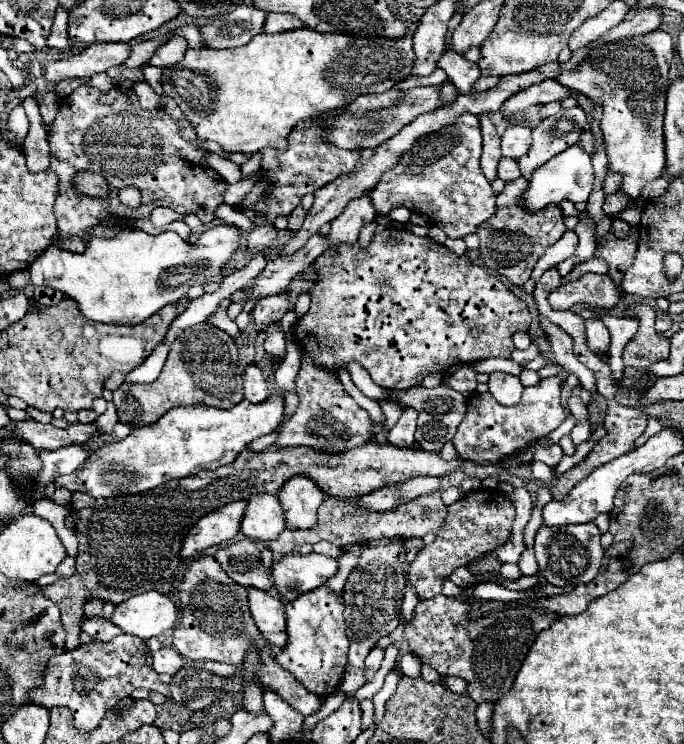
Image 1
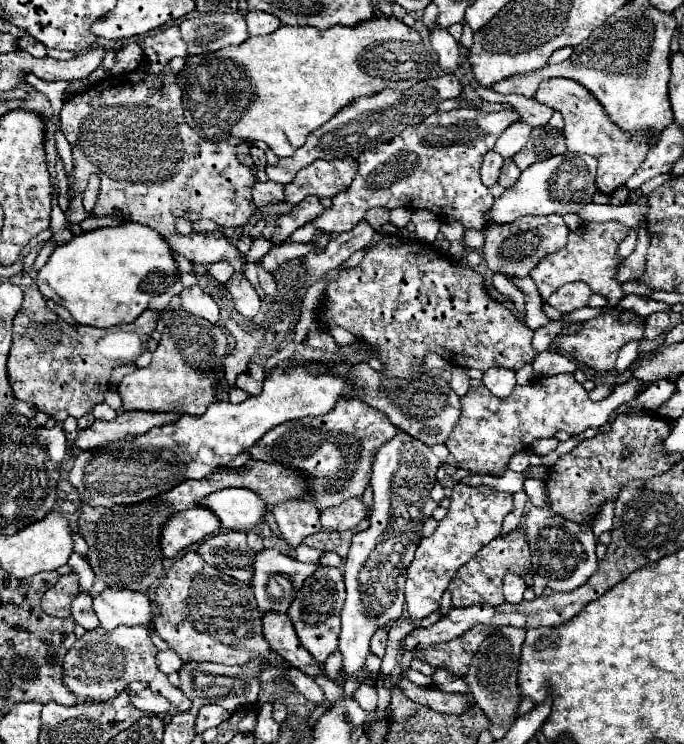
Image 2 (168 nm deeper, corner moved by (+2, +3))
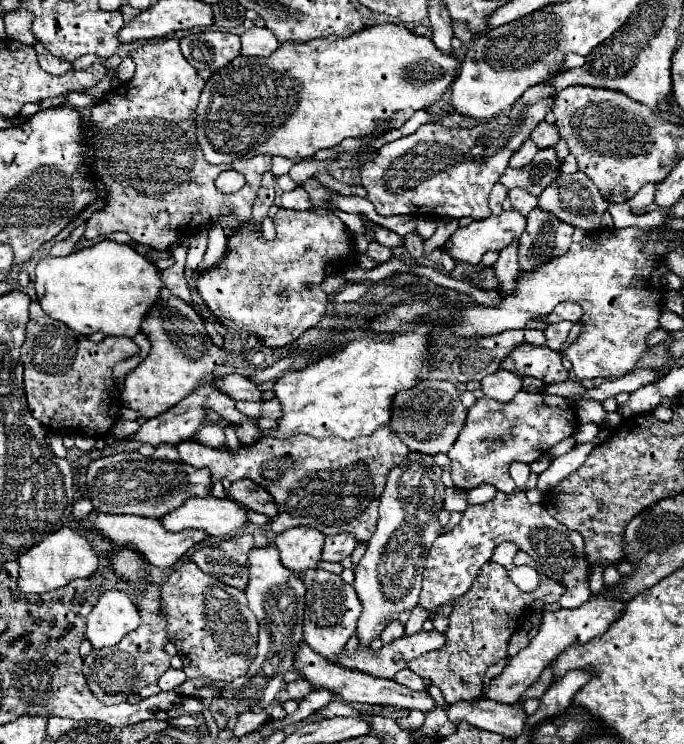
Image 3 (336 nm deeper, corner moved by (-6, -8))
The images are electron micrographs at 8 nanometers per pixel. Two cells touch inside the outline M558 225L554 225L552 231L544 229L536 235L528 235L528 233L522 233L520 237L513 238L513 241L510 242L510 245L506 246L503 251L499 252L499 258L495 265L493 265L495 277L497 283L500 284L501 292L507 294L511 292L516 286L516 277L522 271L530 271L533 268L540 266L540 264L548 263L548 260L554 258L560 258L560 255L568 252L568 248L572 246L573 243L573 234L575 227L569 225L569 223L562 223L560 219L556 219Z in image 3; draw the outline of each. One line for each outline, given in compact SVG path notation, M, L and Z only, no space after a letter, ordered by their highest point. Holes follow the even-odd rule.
M556 219L552 231L544 229L536 235L522 233L519 237L518 263L522 271L530 271L548 260L560 258L572 246L575 227Z
M513 238L510 245L506 246L503 251L499 252L499 258L493 265L497 283L500 284L501 292L507 294L516 286L516 277L520 274L518 263L519 238Z

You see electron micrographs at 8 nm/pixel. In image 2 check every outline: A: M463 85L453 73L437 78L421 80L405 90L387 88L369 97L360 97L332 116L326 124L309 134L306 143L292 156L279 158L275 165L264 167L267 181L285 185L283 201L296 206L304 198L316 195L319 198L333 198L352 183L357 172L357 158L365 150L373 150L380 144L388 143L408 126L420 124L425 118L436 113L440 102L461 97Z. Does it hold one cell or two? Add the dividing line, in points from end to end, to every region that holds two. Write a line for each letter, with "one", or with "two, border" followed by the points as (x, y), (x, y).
A: two, border (356, 159), (353, 157), (315, 159), (302, 167), (285, 185)

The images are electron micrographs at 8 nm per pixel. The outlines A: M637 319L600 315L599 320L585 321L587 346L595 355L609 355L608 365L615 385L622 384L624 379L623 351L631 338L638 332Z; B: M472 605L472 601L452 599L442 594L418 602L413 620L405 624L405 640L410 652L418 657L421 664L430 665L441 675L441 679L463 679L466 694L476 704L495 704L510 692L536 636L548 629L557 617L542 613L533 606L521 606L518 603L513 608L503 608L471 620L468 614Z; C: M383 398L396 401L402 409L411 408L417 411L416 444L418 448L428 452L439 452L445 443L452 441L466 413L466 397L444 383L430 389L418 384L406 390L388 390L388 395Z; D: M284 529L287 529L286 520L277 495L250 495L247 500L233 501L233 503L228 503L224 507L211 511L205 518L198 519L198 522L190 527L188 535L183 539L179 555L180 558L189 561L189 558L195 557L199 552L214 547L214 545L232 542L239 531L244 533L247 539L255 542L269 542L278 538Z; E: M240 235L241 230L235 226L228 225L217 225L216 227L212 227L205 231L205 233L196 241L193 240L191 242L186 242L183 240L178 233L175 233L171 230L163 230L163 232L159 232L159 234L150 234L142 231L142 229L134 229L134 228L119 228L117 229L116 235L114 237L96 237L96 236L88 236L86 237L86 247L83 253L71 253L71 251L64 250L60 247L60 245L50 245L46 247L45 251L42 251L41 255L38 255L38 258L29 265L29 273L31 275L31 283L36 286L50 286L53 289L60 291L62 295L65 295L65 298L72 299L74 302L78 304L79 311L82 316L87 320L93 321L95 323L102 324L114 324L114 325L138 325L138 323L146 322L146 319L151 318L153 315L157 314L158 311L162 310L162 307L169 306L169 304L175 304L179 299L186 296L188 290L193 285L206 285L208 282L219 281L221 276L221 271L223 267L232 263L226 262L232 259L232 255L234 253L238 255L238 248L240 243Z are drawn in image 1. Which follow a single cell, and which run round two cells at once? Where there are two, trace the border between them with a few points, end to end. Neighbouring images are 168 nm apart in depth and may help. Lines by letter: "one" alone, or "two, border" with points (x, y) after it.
A: two, border (599, 320), (603, 323), (610, 336), (609, 354)
B: one
C: one
D: two, border (245, 500), (243, 514), (239, 522), (240, 530)
E: one

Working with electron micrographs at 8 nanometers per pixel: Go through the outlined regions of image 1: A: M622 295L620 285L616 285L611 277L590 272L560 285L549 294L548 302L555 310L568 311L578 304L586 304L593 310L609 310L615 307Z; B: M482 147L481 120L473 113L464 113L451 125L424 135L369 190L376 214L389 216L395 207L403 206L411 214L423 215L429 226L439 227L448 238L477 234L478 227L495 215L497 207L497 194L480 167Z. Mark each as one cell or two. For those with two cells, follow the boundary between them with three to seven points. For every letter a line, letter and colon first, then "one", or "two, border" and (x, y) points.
A: one
B: one

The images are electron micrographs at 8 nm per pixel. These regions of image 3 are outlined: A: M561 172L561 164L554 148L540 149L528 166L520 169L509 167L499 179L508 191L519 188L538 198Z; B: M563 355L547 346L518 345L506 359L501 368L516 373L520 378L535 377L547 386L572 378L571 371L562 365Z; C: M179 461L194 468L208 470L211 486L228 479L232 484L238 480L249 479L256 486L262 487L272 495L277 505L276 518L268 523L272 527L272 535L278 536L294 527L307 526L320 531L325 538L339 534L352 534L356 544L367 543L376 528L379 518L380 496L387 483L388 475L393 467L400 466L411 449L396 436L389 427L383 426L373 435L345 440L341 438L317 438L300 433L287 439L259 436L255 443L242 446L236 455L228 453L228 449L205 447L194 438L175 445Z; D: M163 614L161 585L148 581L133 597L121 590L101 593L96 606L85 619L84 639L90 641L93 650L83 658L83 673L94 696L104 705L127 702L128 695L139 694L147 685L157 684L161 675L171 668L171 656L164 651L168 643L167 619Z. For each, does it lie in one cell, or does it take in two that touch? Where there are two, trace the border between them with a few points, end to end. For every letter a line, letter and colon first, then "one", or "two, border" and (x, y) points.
A: one
B: one
C: one
D: two, border (133, 596), (135, 607), (140, 616), (139, 625), (128, 632), (116, 644), (93, 649)

